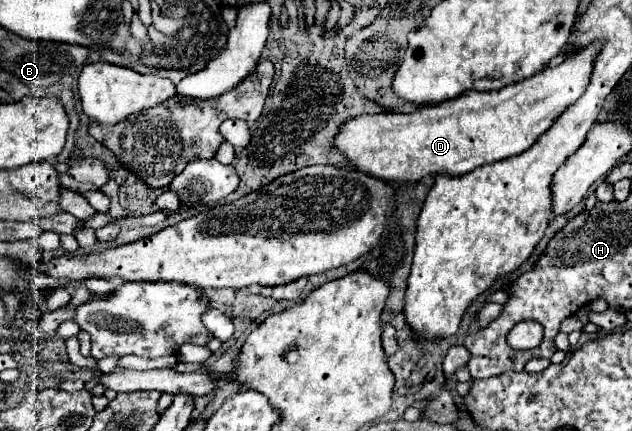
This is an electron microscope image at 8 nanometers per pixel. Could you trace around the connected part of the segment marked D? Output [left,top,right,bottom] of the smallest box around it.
[334,41,602,183]

